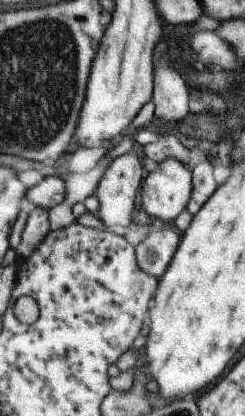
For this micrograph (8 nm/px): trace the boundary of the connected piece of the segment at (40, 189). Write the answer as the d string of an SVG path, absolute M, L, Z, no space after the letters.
M45 172L44 179L27 190L26 198L43 209L52 209L67 199L66 184L57 174Z

